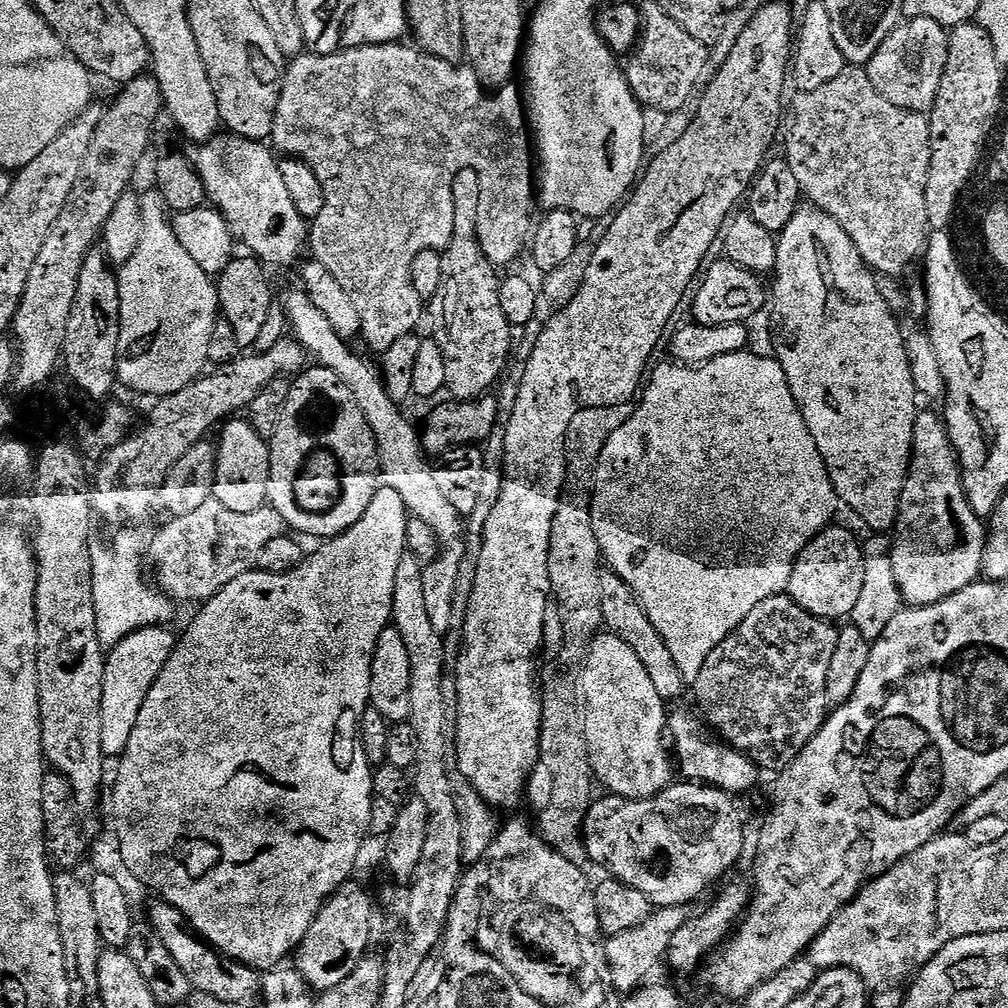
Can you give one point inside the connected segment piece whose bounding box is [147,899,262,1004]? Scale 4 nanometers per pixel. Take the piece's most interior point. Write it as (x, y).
(229, 982)

